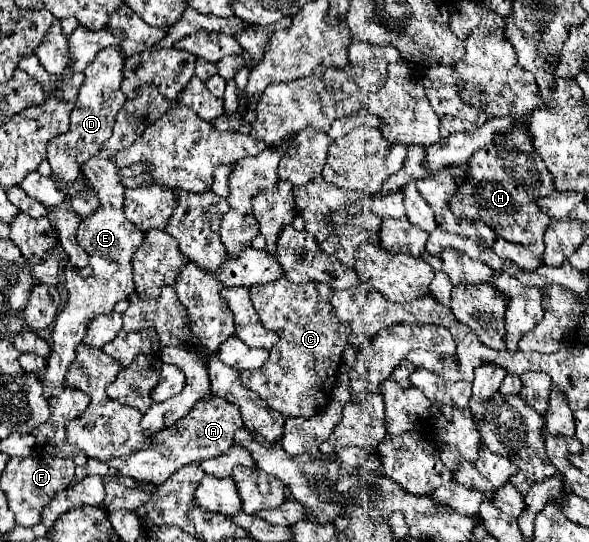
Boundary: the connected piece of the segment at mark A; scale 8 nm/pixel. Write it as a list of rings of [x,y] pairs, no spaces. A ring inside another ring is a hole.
[[[208,394],[202,402],[196,402],[194,408],[190,410],[190,414],[180,418],[174,426],[150,436],[148,444],[142,450],[136,450],[122,458],[110,458],[106,462],[88,458],[86,466],[76,466],[76,480],[96,474],[96,476],[104,476],[104,478],[130,476],[138,482],[160,484],[168,476],[172,476],[178,468],[182,468],[190,462],[202,462],[208,458],[216,458],[216,456],[226,454],[230,448],[238,446],[238,442],[234,440],[234,432],[238,428],[242,428],[242,418],[240,418],[238,406],[232,406],[224,398],[216,398],[214,394]]]

